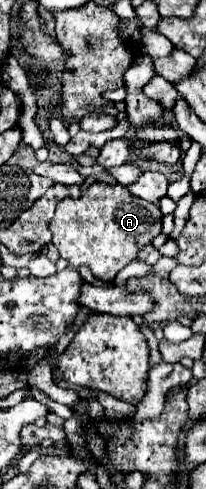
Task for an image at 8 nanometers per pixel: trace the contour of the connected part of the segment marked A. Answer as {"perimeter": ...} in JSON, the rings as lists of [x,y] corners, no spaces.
{"perimeter":[[[95,182],[93,186],[83,190],[81,198],[65,198],[57,204],[57,210],[55,210],[55,216],[49,224],[49,230],[53,234],[53,244],[57,246],[61,258],[65,258],[69,262],[69,266],[79,268],[85,264],[91,268],[91,272],[99,280],[111,282],[121,268],[125,268],[131,260],[135,260],[135,254],[145,244],[149,244],[155,236],[161,234],[161,210],[155,204],[149,204],[149,202],[143,202],[141,198],[135,198],[121,184],[111,186],[107,182]]]}

